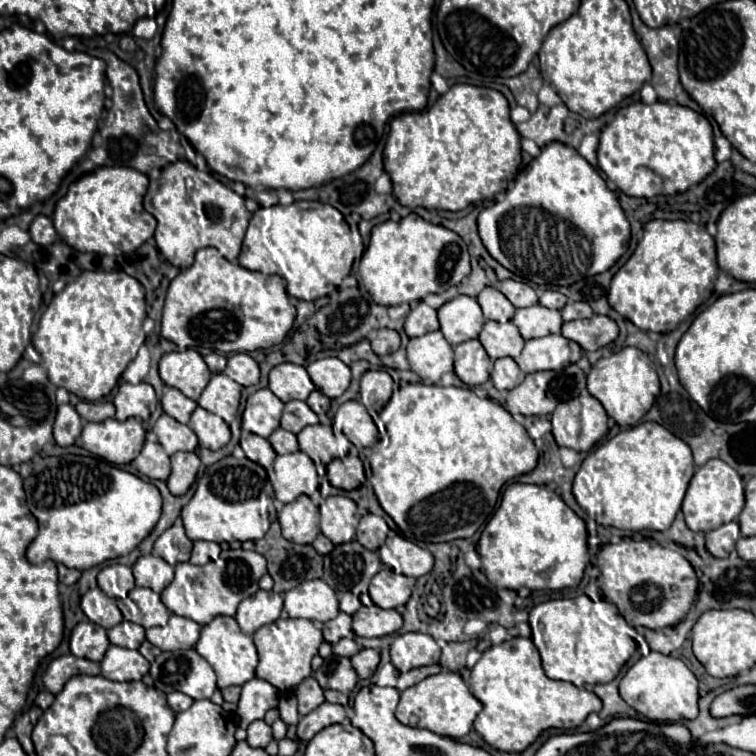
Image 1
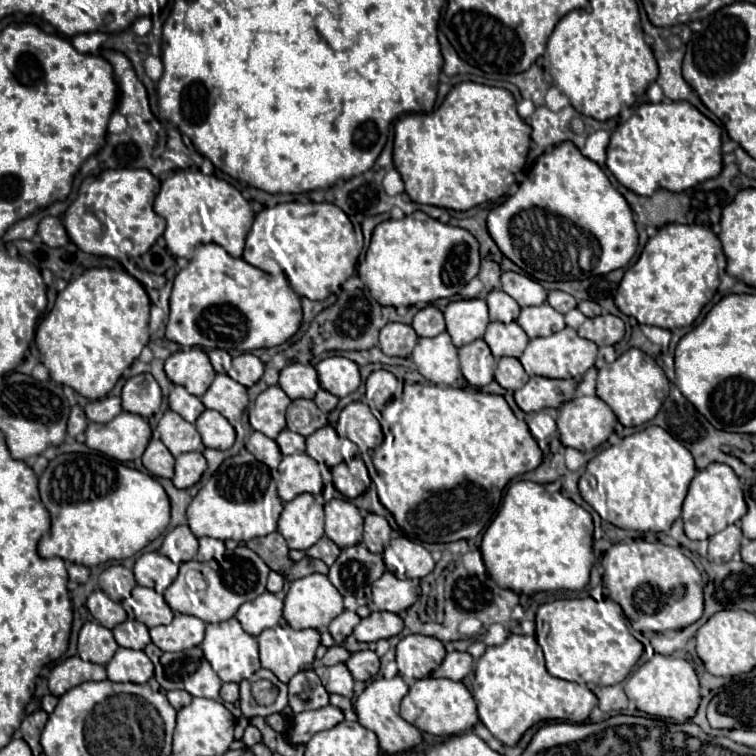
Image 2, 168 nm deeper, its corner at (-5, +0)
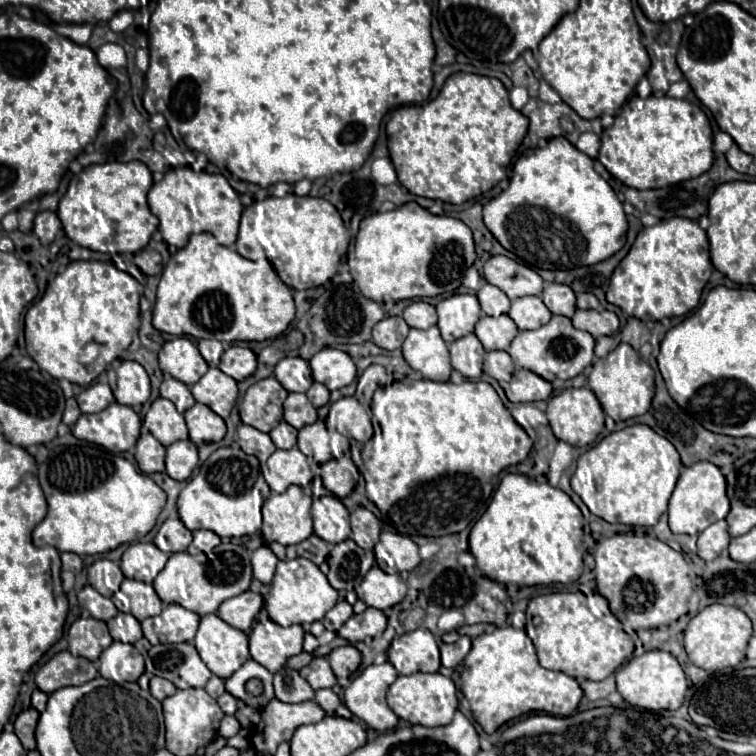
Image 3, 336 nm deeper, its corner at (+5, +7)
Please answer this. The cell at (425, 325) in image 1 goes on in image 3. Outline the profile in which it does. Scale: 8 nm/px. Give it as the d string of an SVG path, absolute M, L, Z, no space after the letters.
M414 301L404 309L404 321L414 329L428 329L436 325L436 309L426 301Z

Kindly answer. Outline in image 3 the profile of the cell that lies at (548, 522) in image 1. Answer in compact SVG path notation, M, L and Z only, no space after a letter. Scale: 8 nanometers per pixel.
M506 473L494 491L492 503L486 513L476 521L470 531L470 553L476 557L478 569L492 581L504 585L550 585L572 583L582 574L584 545L584 517L576 503L560 489L547 482L538 482L526 475Z

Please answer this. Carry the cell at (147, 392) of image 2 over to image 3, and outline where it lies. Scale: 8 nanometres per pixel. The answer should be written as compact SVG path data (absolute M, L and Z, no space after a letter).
M120 361L118 367L108 369L108 385L118 403L140 407L150 397L150 379L144 367L136 361Z

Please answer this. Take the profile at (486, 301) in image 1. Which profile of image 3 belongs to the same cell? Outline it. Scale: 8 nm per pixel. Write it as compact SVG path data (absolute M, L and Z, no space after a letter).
M486 281L476 291L476 297L482 305L482 311L490 317L500 317L500 315L508 313L508 309L510 309L510 299L506 297L506 293L502 293L498 287L494 287Z

